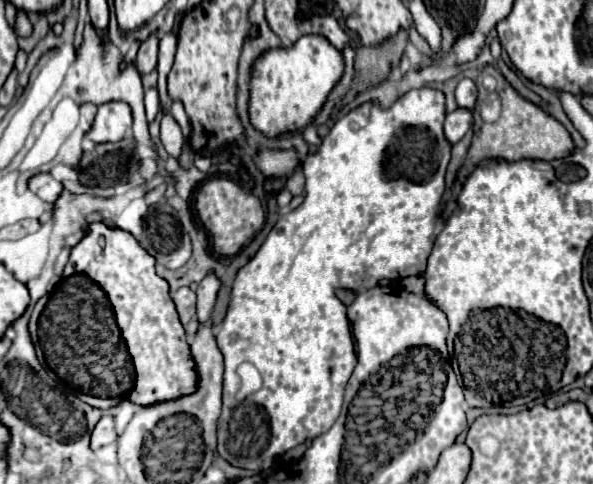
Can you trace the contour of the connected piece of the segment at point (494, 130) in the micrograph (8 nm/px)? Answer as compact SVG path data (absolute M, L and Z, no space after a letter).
M497 76L497 94L503 102L503 114L497 122L485 124L481 122L479 114L475 114L475 136L467 154L467 160L463 162L463 174L471 174L475 166L485 158L503 158L507 162L515 162L521 158L539 158L539 160L555 160L565 158L573 152L575 144L571 134L565 130L565 126L555 120L551 114L547 114L537 104L521 98L515 88L503 78Z

